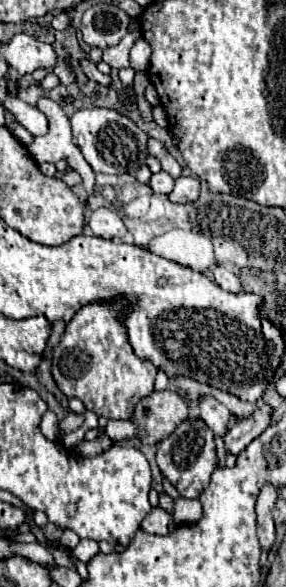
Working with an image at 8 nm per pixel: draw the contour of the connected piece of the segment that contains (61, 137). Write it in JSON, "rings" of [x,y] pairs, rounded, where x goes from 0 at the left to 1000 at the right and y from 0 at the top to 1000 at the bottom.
{"rings":[[[150,165],[150,169],[136,169],[136,186],[157,193],[157,199],[171,206],[171,227],[157,227],[157,233],[122,233],[115,244],[94,247],[108,267],[129,278],[157,278],[157,274],[199,278],[199,274],[227,271],[234,281],[290,302],[297,325],[325,329],[325,322],[332,322],[325,288],[297,274],[297,267],[283,264],[269,247],[255,247],[248,213],[241,213],[241,203],[234,203],[220,182],[199,179],[192,172]]]}

